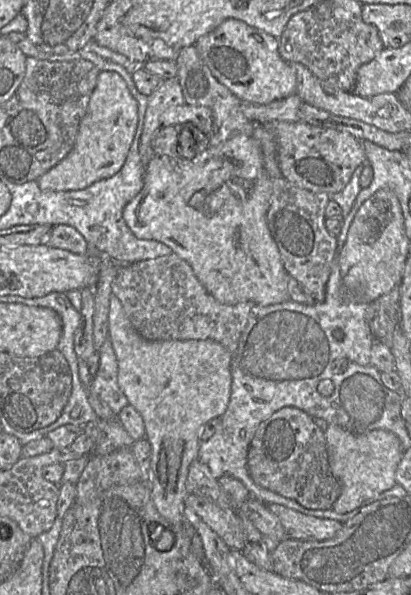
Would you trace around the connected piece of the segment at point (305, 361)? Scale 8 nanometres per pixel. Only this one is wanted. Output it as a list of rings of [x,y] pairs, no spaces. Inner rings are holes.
[[[334,260],[332,263],[331,273],[326,284],[326,296],[323,302],[317,302],[314,306],[309,306],[289,299],[285,302],[268,306],[255,304],[251,308],[247,325],[239,339],[238,348],[232,355],[231,393],[227,409],[220,417],[220,422],[215,433],[208,440],[200,442],[198,449],[197,459],[209,467],[215,479],[219,479],[223,475],[230,475],[243,483],[250,492],[251,497],[265,505],[279,504],[309,516],[335,520],[342,524],[362,510],[359,507],[345,514],[338,514],[333,509],[308,509],[293,499],[267,490],[257,485],[251,478],[247,467],[247,455],[250,442],[260,424],[283,407],[296,407],[306,412],[312,418],[321,418],[328,424],[337,425],[334,412],[340,412],[341,404],[337,400],[332,401],[332,396],[321,395],[317,391],[317,386],[321,380],[332,380],[333,375],[337,375],[332,369],[332,363],[336,359],[345,358],[361,366],[371,365],[371,349],[375,343],[375,339],[366,319],[367,308],[368,304],[346,302],[344,300],[341,270],[337,260]],[[318,310],[326,310],[331,314],[330,317],[326,318],[335,320],[332,326],[330,324],[329,329],[325,329],[325,324],[322,320],[319,324],[319,320],[308,317],[309,314],[321,315],[322,311]],[[336,329],[341,329],[344,332],[342,341],[334,338],[333,332]]]

